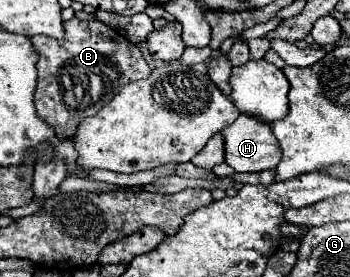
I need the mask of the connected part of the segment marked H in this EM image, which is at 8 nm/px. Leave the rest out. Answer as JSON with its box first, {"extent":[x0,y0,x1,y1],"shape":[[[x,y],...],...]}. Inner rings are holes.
{"extent":[222,114,282,172],"shape":[[[242,114],[234,124],[222,130],[222,136],[226,146],[226,164],[232,166],[236,172],[274,170],[282,160],[282,152],[276,136],[272,134],[270,126],[266,126],[266,122],[258,122],[258,118],[246,118],[246,114]]]}

